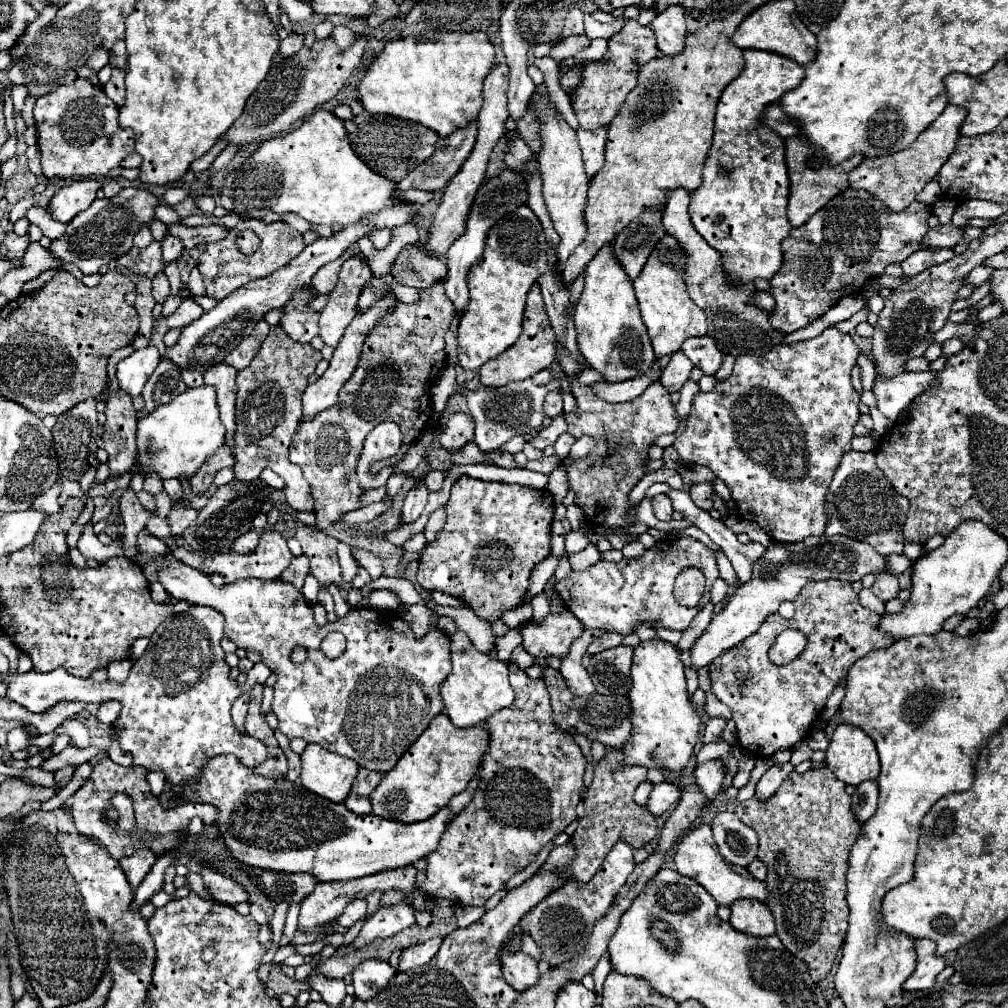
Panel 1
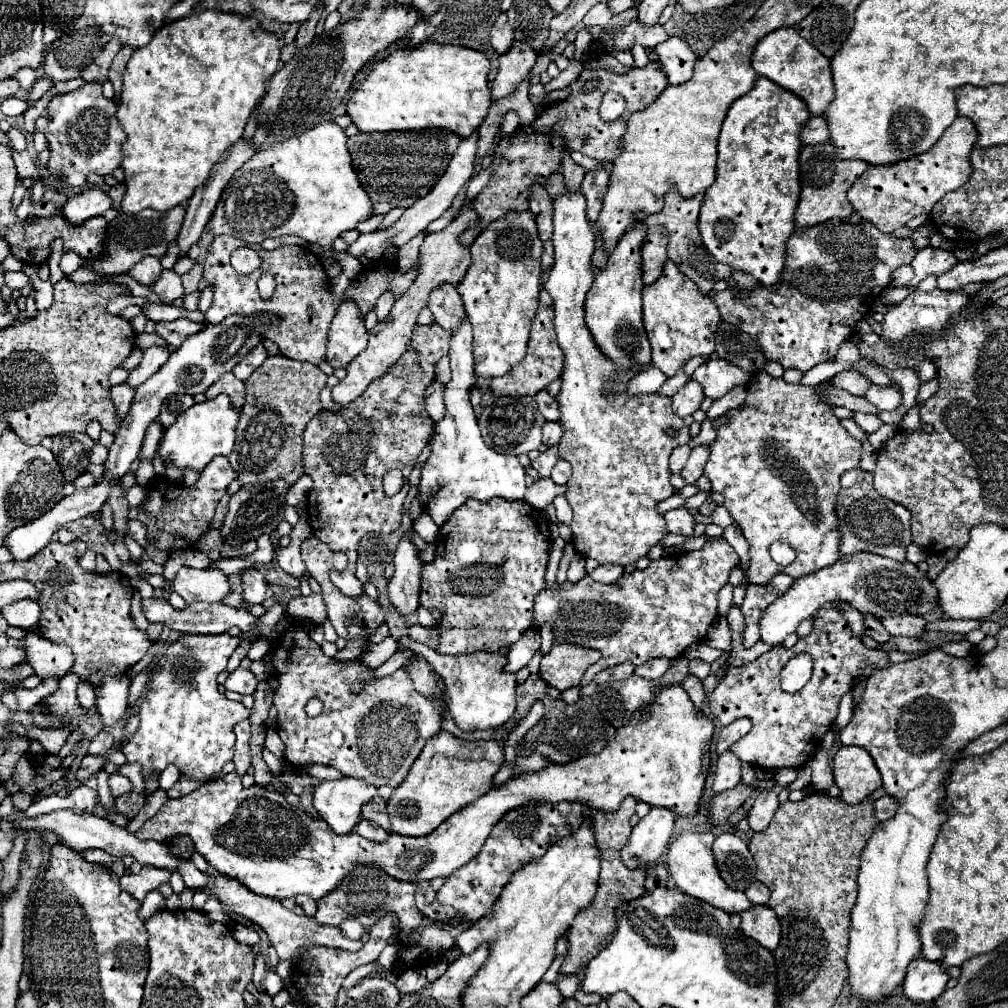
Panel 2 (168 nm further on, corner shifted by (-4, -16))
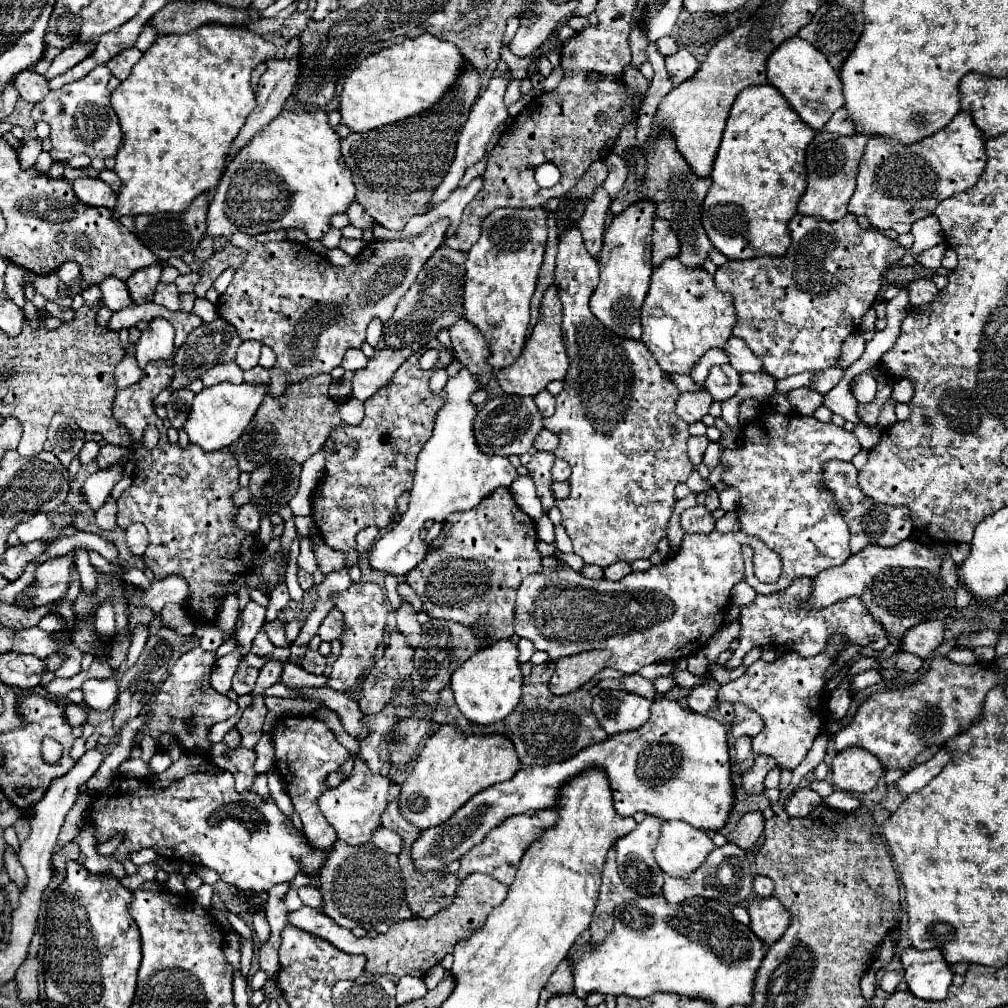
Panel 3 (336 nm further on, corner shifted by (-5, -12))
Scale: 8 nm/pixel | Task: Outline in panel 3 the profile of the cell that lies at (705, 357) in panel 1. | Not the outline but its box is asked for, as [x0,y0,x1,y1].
[704,364,740,402]

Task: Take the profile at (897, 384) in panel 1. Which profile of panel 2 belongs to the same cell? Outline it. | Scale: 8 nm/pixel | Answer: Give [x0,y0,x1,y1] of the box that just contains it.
[865,386,903,410]

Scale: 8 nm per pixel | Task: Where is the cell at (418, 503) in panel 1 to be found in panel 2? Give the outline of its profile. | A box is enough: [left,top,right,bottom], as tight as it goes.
[387,528,423,614]

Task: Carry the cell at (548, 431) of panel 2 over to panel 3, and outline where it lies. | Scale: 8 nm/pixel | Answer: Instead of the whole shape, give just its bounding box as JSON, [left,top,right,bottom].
[534,430,558,452]

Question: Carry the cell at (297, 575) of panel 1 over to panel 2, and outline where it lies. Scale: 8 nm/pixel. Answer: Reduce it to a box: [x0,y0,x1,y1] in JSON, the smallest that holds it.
[285,594,327,624]

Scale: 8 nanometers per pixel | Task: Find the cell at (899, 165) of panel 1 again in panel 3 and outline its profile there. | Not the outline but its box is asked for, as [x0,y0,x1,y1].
[848,112,986,234]

